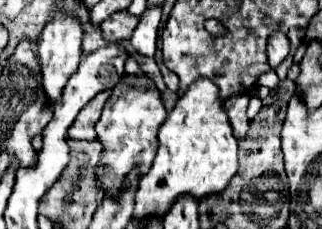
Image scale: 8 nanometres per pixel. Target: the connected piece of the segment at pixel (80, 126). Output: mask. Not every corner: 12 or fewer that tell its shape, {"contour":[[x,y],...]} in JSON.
{"contour":[[110,91],[96,95],[72,123],[66,137],[94,141],[94,125]]}

